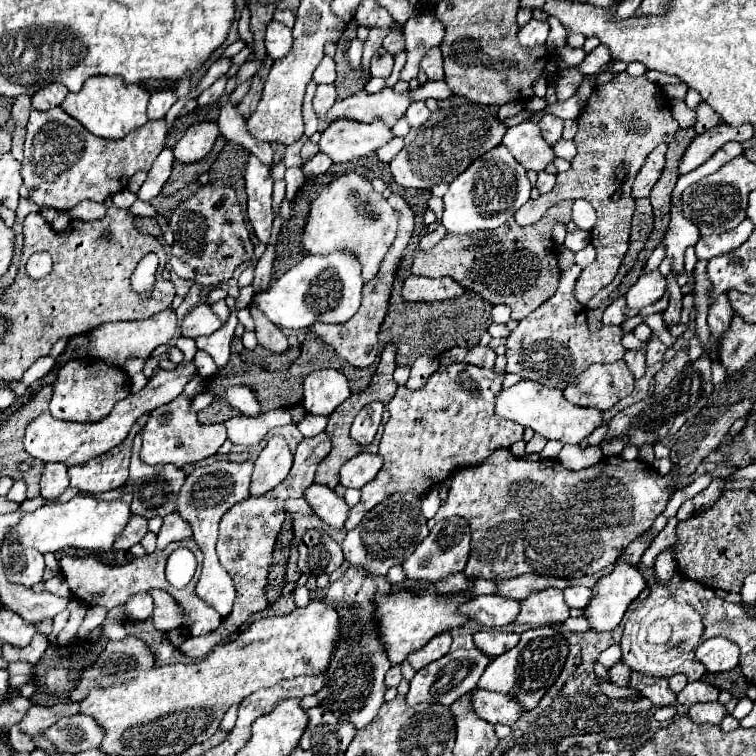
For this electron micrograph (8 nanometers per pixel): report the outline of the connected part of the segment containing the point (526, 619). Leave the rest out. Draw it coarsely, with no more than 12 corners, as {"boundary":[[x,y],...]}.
{"boundary":[[563,590],[521,600],[515,624],[553,624],[569,618]]}

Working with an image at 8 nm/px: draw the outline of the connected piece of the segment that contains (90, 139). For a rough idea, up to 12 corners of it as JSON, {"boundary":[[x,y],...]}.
{"boundary":[[31,110],[21,164],[37,206],[105,202],[149,170],[165,120],[123,140]]}

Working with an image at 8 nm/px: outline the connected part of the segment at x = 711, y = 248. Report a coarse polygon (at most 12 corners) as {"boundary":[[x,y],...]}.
{"boundary":[[751,220],[737,228],[701,238],[699,260],[711,260],[739,248],[753,232]]}

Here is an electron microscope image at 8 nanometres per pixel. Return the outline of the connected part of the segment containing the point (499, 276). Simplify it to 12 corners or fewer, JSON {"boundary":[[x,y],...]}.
{"boundary":[[559,202],[531,224],[447,234],[415,276],[451,276],[523,320],[559,286]]}

